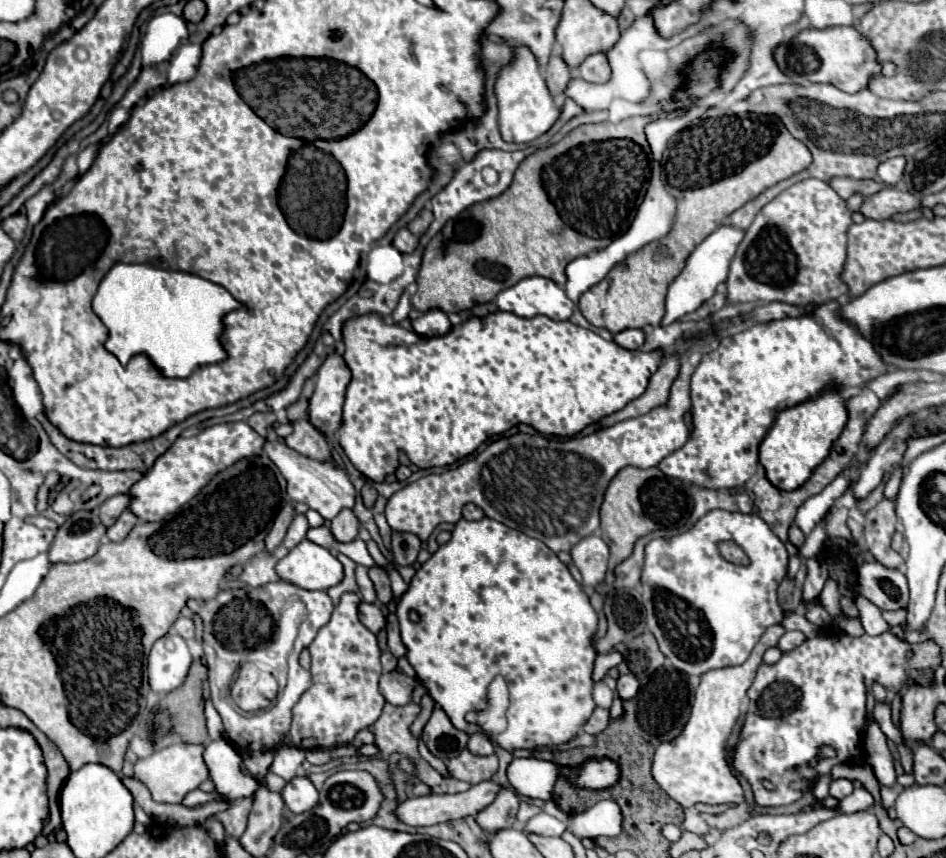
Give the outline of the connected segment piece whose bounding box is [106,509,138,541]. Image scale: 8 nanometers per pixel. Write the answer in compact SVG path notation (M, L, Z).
M126 509L126 511L118 517L118 521L106 531L106 535L108 535L110 541L122 541L122 539L126 539L126 535L132 531L132 527L134 527L136 523L138 523L138 519L134 517L134 513Z

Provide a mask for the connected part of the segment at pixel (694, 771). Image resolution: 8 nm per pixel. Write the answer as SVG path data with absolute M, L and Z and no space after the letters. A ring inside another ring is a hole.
M782 625L768 627L756 643L752 655L742 665L704 673L694 693L686 727L674 741L664 741L656 749L652 775L658 785L682 807L694 807L696 803L744 803L744 789L738 777L732 773L726 741L740 717L740 703L756 677L764 651L774 647L782 633Z

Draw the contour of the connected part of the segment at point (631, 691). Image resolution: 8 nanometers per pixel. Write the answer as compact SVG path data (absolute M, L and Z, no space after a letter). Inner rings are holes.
M633 673L620 675L616 689L622 699L632 699L640 689L640 682Z

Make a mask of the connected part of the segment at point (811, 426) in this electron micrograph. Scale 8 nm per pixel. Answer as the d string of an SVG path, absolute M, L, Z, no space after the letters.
M832 387L806 403L784 409L760 443L760 463L766 469L766 479L782 491L798 489L804 485L812 471L828 457L832 443L838 439L846 425L846 419L848 413L844 399L840 397L838 389Z

